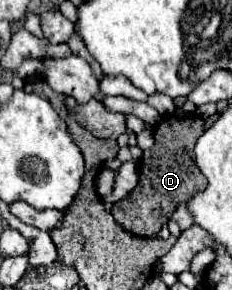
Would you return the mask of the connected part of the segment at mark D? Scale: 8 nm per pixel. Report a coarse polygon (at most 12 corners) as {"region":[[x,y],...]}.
{"region":[[166,117],[140,161],[136,189],[114,203],[134,235],[158,235],[206,177],[196,139],[216,121]]}

